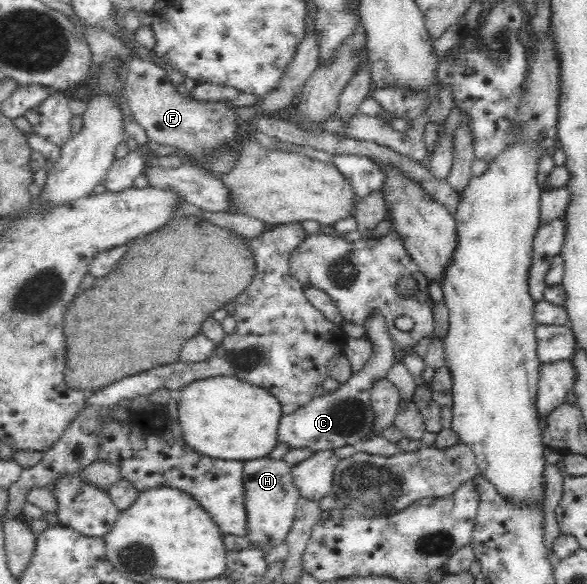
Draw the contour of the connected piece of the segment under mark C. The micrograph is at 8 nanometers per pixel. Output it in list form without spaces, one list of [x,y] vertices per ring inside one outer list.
[[[377,312],[364,318],[365,334],[373,344],[372,356],[362,370],[353,373],[333,392],[314,397],[307,405],[301,406],[290,414],[283,414],[278,420],[276,437],[278,443],[289,449],[309,449],[313,452],[330,451],[346,445],[354,445],[372,430],[372,407],[370,407],[370,390],[372,385],[384,378],[395,360],[392,337],[388,334],[386,319]]]

